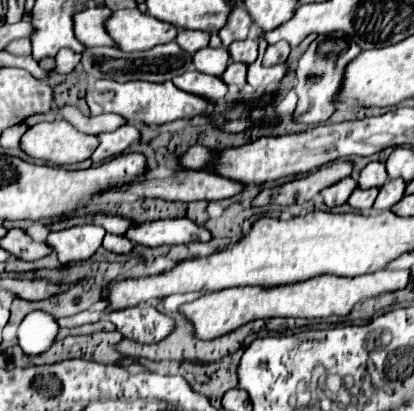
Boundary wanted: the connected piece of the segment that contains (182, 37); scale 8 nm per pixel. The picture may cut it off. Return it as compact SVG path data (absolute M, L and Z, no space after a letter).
M179 30L177 44L185 48L189 54L195 54L197 50L209 46L209 34L201 30Z

